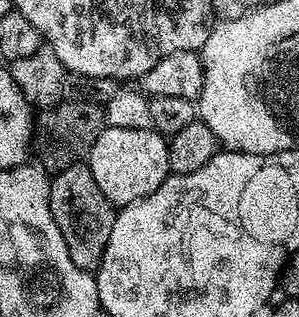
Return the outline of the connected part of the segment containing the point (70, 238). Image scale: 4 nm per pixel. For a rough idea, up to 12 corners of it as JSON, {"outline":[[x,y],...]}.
{"outline":[[89,163],[53,173],[50,209],[72,262],[97,273],[116,208]]}

